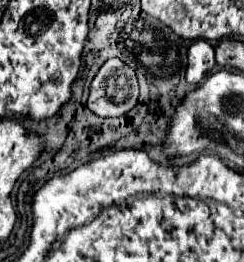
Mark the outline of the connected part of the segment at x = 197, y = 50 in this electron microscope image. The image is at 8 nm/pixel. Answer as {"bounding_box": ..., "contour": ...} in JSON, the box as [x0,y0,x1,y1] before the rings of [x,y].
{"bounding_box":[187,40,215,84],"contour":[[[195,40],[187,50],[187,82],[199,84],[215,68],[215,52],[207,40]]]}

